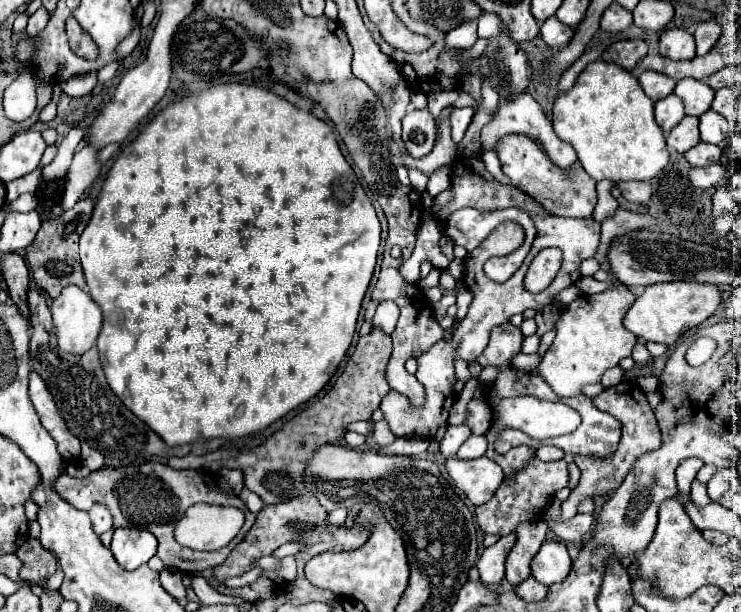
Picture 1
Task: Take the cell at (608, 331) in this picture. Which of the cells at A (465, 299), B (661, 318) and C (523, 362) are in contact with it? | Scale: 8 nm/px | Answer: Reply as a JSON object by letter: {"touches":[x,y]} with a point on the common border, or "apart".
{"A":"apart","B":{"touches":[624,325]},"C":{"touches":[538,365]}}

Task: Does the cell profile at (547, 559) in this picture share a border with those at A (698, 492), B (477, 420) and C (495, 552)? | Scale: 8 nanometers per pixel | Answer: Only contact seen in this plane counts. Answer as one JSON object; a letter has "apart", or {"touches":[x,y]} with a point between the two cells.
{"A":"apart","B":"apart","C":"apart"}

